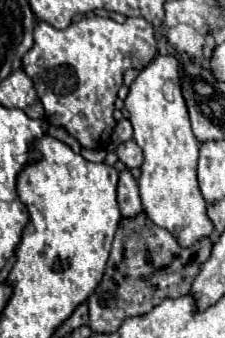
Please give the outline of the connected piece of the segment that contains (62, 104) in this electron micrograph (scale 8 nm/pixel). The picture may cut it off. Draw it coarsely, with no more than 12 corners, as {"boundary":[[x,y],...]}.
{"boundary":[[142,17],[40,21],[22,69],[48,123],[104,149],[124,71],[156,55]]}

